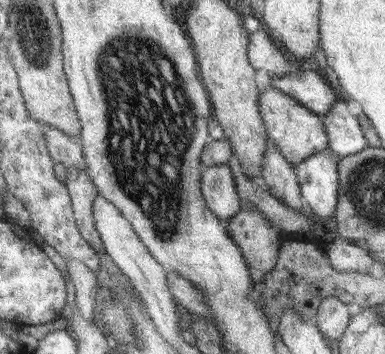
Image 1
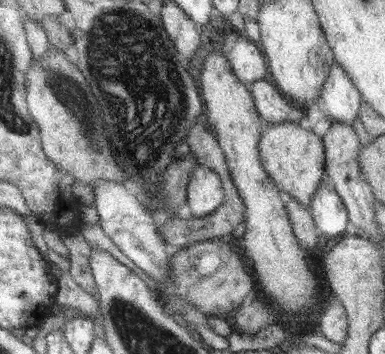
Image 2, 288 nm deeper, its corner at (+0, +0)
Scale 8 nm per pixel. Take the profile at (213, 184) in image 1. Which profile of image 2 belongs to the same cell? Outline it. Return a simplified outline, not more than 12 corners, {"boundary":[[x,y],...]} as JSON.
{"boundary":[[197,164],[189,182],[193,218],[223,206],[223,178]]}

